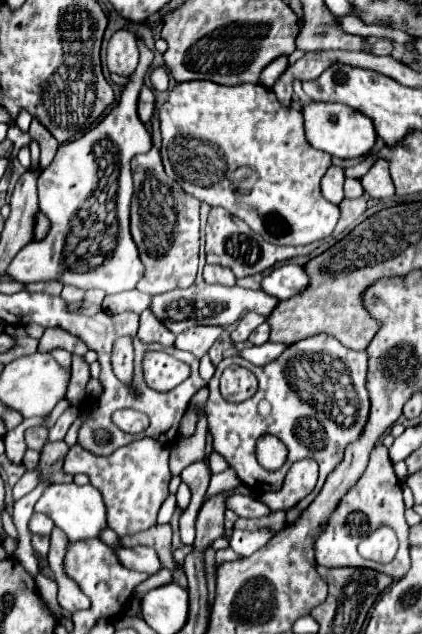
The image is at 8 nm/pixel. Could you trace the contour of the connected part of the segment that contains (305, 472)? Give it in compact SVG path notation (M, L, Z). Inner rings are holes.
M304 460L302 466L292 466L286 474L284 486L278 492L265 492L260 496L272 510L290 510L298 500L314 488L314 462Z

